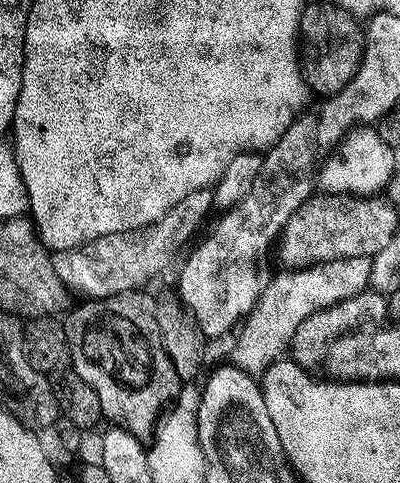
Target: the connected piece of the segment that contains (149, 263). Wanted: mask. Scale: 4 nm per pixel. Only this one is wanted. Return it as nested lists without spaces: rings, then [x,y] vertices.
[[[203,187],[182,197],[182,201],[178,201],[178,205],[174,205],[174,209],[170,209],[170,213],[157,223],[136,231],[123,231],[121,235],[103,235],[75,251],[57,254],[52,260],[52,268],[71,294],[73,291],[76,295],[84,295],[80,297],[88,301],[114,297],[126,290],[147,288],[147,283],[155,275],[162,274],[171,265],[180,246],[195,237],[196,230],[211,211],[214,211],[213,188]]]

